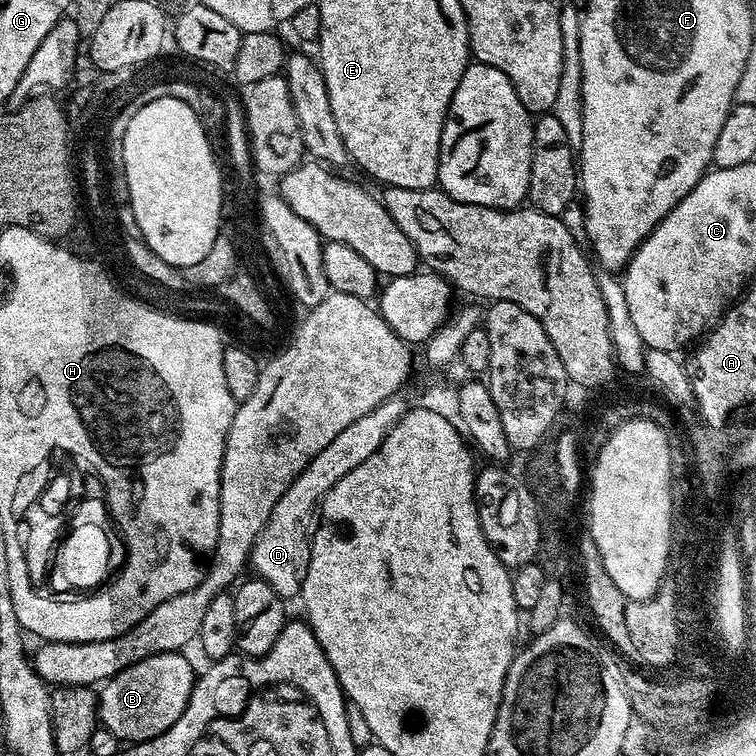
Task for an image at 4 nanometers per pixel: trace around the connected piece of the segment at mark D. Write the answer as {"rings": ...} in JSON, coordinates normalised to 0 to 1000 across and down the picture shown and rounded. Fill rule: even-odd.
{"rings":[[[528,522],[517,524],[511,532],[505,532],[489,548],[479,548],[474,558],[463,558],[431,595],[426,595],[415,607],[394,627],[394,632],[386,635],[386,642],[368,659],[368,669],[357,680],[354,693],[341,706],[341,712],[333,724],[331,751],[343,766],[357,770],[368,787],[377,791],[396,790],[397,778],[402,772],[402,757],[407,753],[407,730],[405,729],[405,709],[402,714],[402,692],[413,683],[413,676],[419,676],[421,668],[427,663],[429,655],[437,649],[448,635],[458,632],[468,616],[479,616],[489,601],[495,601],[505,590],[511,574],[521,569],[521,563],[537,544],[537,534],[529,530]]]}

